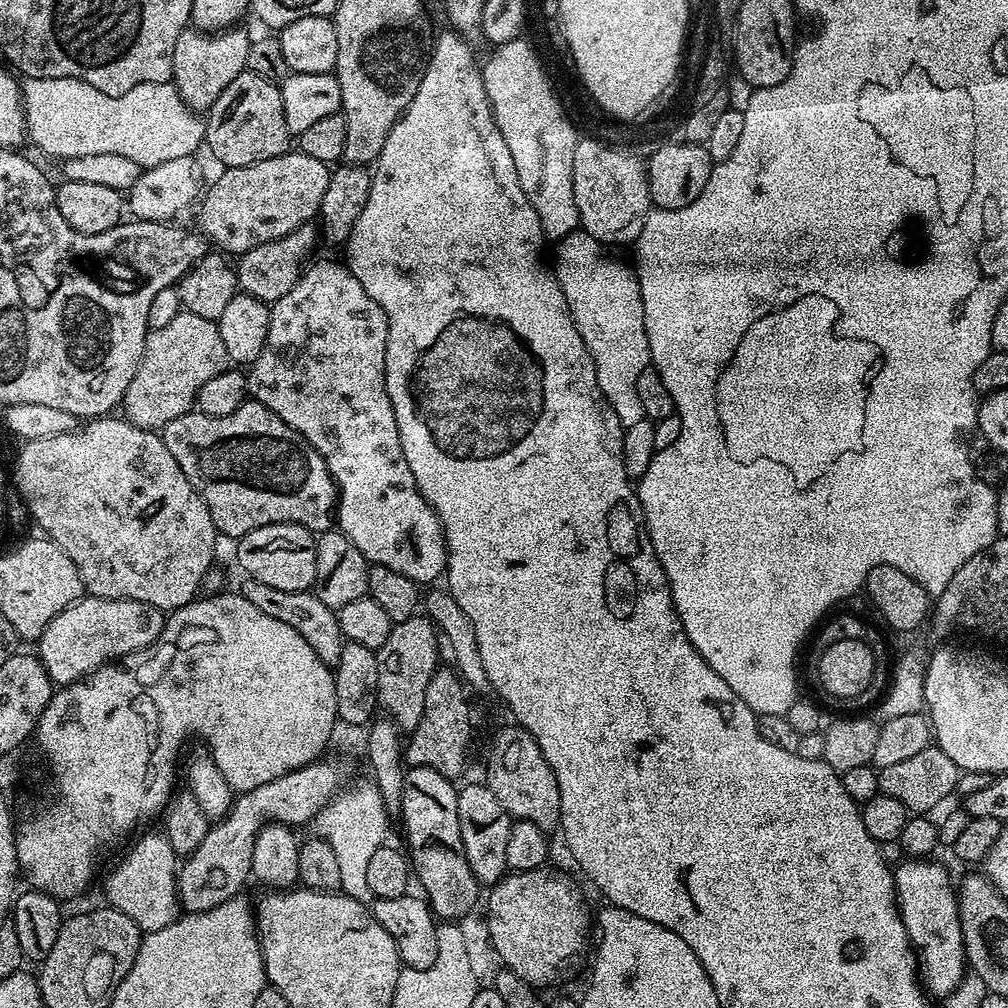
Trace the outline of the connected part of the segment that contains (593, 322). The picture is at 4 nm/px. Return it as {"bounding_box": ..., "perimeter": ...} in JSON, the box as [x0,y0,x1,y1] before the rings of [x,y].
{"bounding_box":[554,230,652,428],"perimeter":[[[583,230],[571,232],[558,241],[555,248],[554,275],[564,292],[568,313],[594,362],[598,386],[621,424],[625,428],[634,426],[634,422],[646,419],[642,401],[638,398],[638,378],[642,378],[642,370],[652,362],[636,273]]]}

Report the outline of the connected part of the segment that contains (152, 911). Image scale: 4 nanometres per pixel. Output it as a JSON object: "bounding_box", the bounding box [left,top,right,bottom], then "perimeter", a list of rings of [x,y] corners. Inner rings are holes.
{"bounding_box":[104,832,182,934],"perimeter":[[[157,832],[142,837],[104,880],[107,903],[132,919],[144,934],[170,926],[182,912],[176,891],[178,857],[167,835]]]}

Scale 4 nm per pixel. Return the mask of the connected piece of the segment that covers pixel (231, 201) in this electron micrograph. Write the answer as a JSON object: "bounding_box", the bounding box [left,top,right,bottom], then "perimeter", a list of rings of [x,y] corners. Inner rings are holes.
{"bounding_box":[198,150,332,254],"perimeter":[[[289,150],[278,154],[278,158],[266,158],[266,162],[254,162],[250,166],[224,168],[221,173],[213,182],[212,189],[209,192],[207,189],[199,201],[198,228],[217,249],[233,254],[249,252],[254,246],[262,246],[271,240],[281,240],[286,234],[309,223],[319,213],[322,194],[326,194],[326,186],[332,177],[329,165],[299,150]]]}

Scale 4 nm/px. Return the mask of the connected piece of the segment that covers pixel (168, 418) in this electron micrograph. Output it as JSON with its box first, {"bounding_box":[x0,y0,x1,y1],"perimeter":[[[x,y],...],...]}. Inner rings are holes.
{"bounding_box":[122,310,230,430],"perimeter":[[[181,310],[174,318],[170,318],[166,326],[149,331],[138,374],[130,382],[122,401],[123,415],[139,428],[163,430],[167,424],[174,422],[174,418],[182,418],[182,414],[193,411],[198,390],[202,390],[202,386],[206,386],[210,378],[218,378],[218,374],[229,371],[229,368],[230,361],[217,321]]]}

